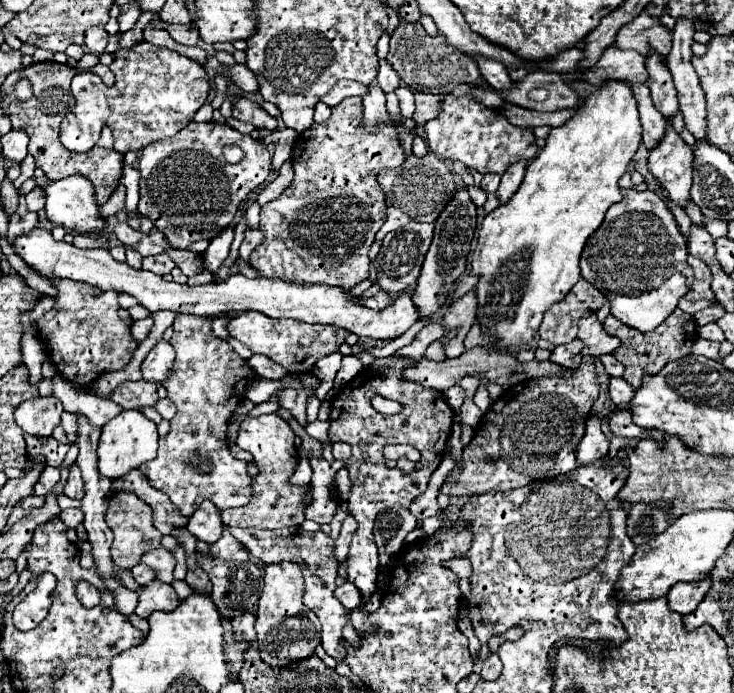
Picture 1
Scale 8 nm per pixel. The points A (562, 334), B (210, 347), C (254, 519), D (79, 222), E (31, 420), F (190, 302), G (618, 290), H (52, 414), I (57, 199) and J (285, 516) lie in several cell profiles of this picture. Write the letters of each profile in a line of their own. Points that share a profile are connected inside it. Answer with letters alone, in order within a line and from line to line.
A
B
C J
D I
E H
F
G

